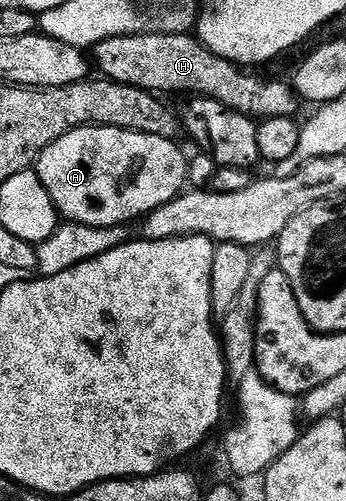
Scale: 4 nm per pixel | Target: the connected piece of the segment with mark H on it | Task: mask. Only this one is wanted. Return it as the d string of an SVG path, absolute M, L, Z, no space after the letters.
M147 31L107 38L93 45L91 60L104 79L154 94L189 92L185 94L210 96L213 100L223 102L223 106L258 121L298 115L299 97L286 81L284 84L281 80L265 81L261 76L252 76L249 73L252 71L242 70L222 56L216 56L203 41L189 32Z

